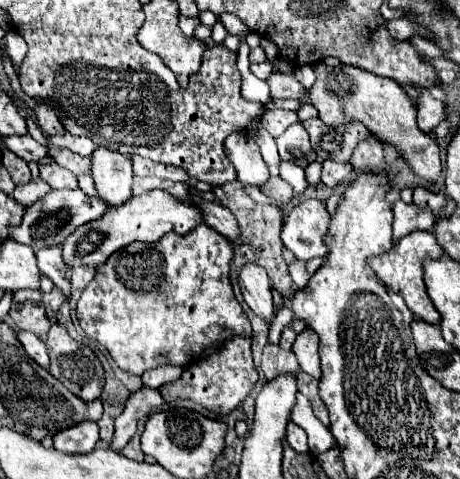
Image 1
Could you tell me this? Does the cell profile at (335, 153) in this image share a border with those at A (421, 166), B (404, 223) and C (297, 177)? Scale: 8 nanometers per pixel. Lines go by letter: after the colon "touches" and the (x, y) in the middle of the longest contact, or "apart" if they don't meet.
A: touches (345, 124)
B: apart
C: apart

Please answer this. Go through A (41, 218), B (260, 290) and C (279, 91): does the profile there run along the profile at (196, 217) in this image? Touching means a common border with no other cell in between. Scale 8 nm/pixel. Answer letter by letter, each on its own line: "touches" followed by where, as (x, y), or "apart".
A: touches (83, 224)
B: apart
C: apart

